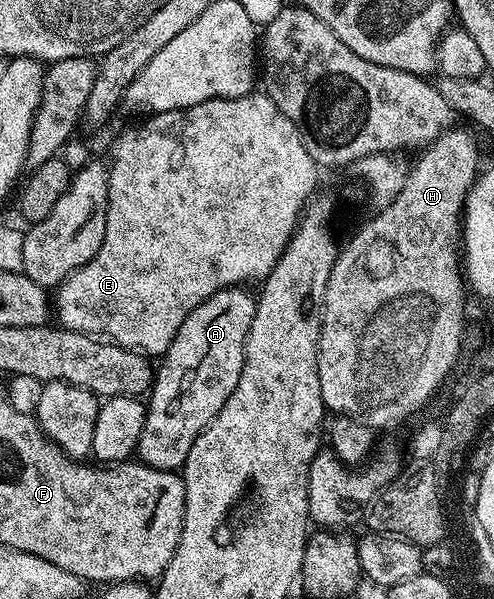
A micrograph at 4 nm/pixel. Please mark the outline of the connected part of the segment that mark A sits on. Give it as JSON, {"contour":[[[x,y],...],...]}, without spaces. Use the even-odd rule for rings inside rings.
{"contour":[[[233,287],[210,295],[178,327],[178,335],[174,335],[155,370],[154,384],[146,401],[146,423],[134,450],[143,464],[155,469],[183,470],[194,439],[222,411],[226,399],[230,399],[230,391],[238,387],[246,335],[256,310],[255,300],[243,293],[241,288]]]}

